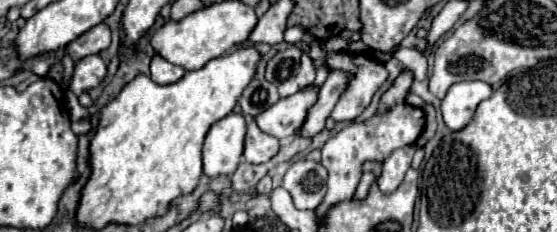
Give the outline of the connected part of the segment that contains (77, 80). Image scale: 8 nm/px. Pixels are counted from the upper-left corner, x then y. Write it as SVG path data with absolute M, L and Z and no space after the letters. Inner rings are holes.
M98 54L86 56L84 60L78 60L74 64L74 72L66 84L66 90L80 96L80 92L88 92L88 90L100 86L100 82L106 78L106 74L108 74L106 64Z

